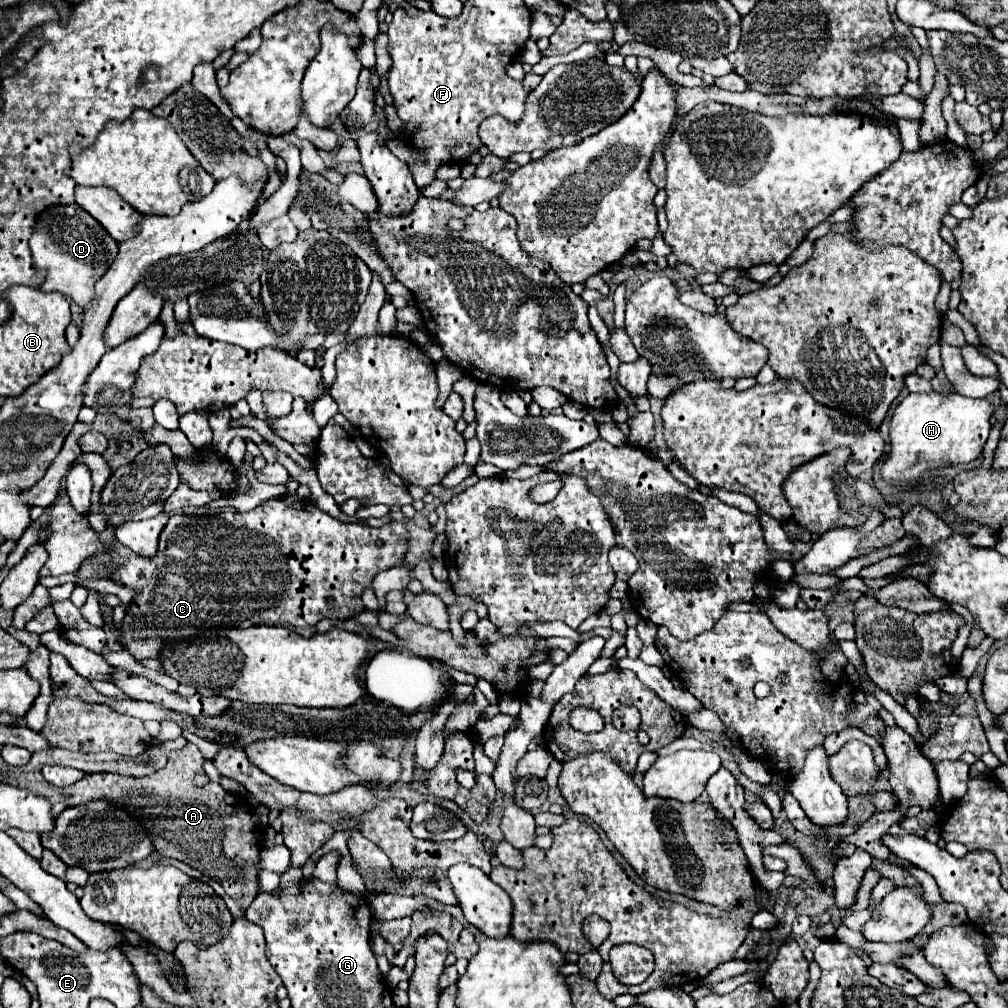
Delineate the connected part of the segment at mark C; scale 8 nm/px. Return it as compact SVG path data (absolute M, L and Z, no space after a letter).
M269 499L263 507L255 507L253 511L247 511L247 513L223 513L223 515L213 515L213 517L173 515L169 519L169 523L165 525L165 529L161 531L157 555L153 555L153 557L133 555L113 575L115 583L133 587L137 591L137 595L131 601L129 611L125 613L123 627L117 631L119 633L119 643L135 659L147 659L147 657L157 659L159 657L159 649L165 649L167 641L185 639L187 635L195 635L197 631L201 633L201 631L207 631L207 629L247 629L247 627L253 627L253 625L271 625L271 627L285 627L285 629L297 631L297 633L307 637L307 635L311 635L315 631L315 625L321 619L325 619L325 617L329 617L329 619L351 619L351 617L363 613L365 605L361 601L361 593L371 587L371 583L373 583L373 579L375 579L375 575L379 571L387 571L391 567L397 567L397 565L405 563L407 541L409 541L409 531L399 521L391 521L391 523L379 527L379 529L363 525L363 523L345 523L345 521L339 521L339 519L331 517L329 513L321 511L313 501L297 501L297 503L291 505L287 501Z

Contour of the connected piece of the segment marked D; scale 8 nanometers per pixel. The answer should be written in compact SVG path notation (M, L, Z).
M57 205L41 213L29 243L35 265L47 271L47 279L39 289L59 291L71 297L81 309L93 301L95 283L107 273L119 253L117 241L79 205Z

